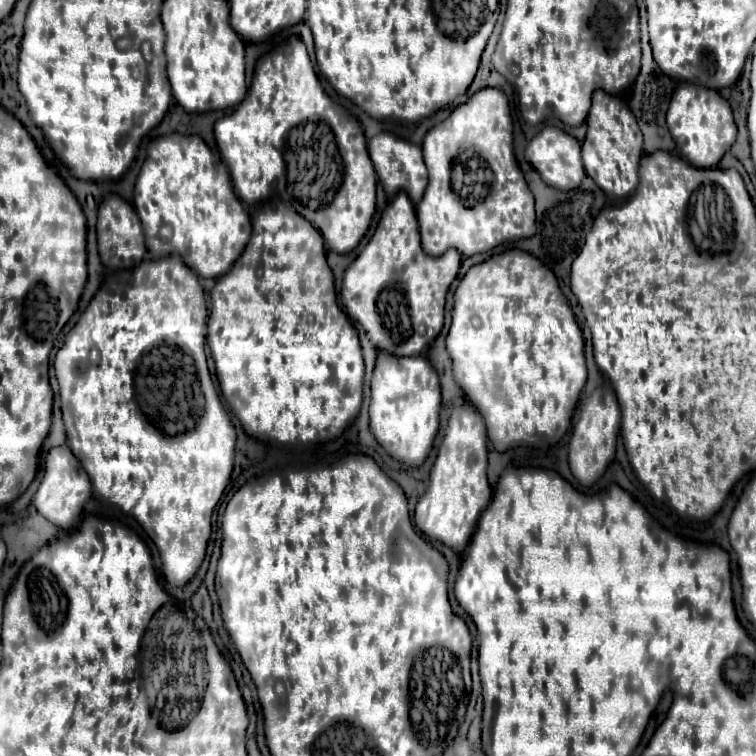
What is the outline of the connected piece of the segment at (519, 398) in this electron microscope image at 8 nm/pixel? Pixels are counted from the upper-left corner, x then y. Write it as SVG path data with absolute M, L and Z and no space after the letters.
M508 250L472 266L454 294L452 326L446 348L454 362L456 384L484 416L488 440L498 452L510 450L516 442L517 446L525 446L527 442L533 447L534 442L542 441L537 447L548 448L548 444L557 442L551 441L552 436L559 440L568 432L574 408L588 378L584 338L568 300L560 292L556 276L538 258L532 258L522 250Z

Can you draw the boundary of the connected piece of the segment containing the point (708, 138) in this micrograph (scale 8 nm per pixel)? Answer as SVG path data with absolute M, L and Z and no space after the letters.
M682 84L672 96L666 122L680 156L696 168L716 168L736 140L736 124L730 104L716 90L704 86Z

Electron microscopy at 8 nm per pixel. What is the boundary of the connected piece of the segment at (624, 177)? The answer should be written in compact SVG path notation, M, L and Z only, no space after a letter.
M596 90L588 114L588 134L582 144L586 174L600 186L600 190L604 190L606 196L628 198L638 186L638 164L642 154L642 134L628 106L618 96Z

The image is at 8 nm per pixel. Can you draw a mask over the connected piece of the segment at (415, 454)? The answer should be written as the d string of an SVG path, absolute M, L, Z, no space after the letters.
M378 352L372 376L370 432L394 460L412 468L424 464L440 428L441 406L438 374L426 356L392 358L392 354Z

